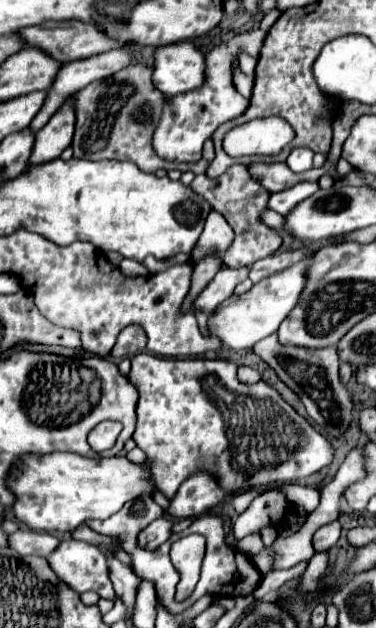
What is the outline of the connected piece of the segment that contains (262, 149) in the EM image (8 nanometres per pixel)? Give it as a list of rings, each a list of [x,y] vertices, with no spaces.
[[[279,117],[247,121],[231,129],[223,141],[223,149],[231,157],[241,155],[277,155],[293,141],[295,133]]]

